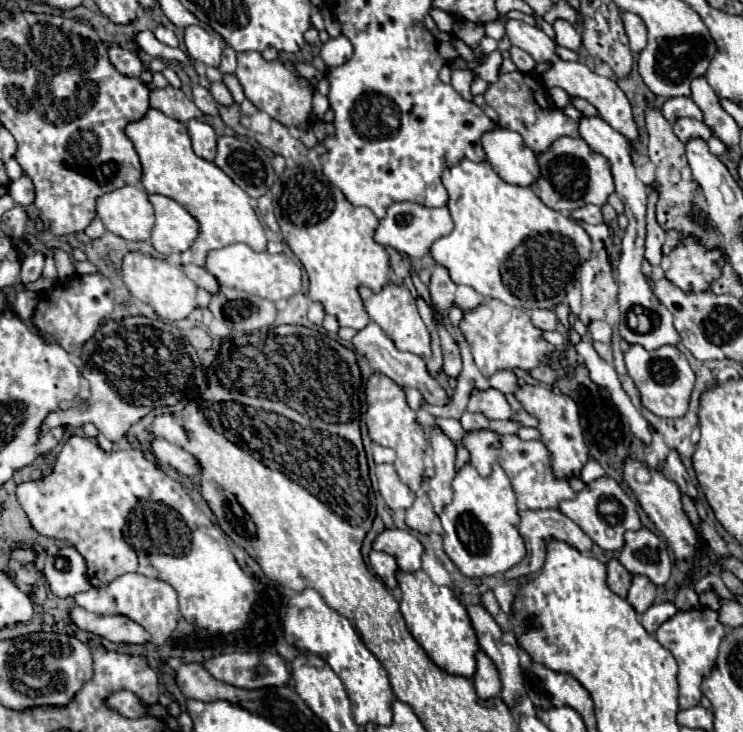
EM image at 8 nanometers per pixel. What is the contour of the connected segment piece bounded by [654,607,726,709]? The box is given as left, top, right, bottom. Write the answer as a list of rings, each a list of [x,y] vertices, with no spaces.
[[[700,607],[700,609],[692,609],[692,611],[678,611],[672,619],[668,619],[666,623],[660,625],[660,629],[656,631],[656,639],[662,647],[670,649],[670,653],[674,655],[676,663],[678,663],[678,703],[680,709],[690,709],[694,705],[700,703],[702,691],[700,691],[700,681],[712,671],[716,655],[718,655],[718,645],[724,639],[726,631],[724,625],[718,621],[718,613],[708,609],[708,607]]]

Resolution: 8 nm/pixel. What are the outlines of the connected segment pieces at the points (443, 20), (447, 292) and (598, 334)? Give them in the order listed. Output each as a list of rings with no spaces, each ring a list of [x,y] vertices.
[[[432,9],[432,17],[434,17],[436,25],[438,25],[442,31],[446,31],[446,33],[450,33],[450,31],[452,31],[452,17],[450,17],[446,11]]]
[[[436,265],[432,271],[432,281],[430,281],[430,297],[436,307],[440,307],[442,315],[448,315],[452,303],[454,303],[454,293],[456,285],[448,275],[448,269],[442,265]]]
[[[592,321],[588,325],[588,333],[594,341],[602,341],[602,343],[610,343],[612,339],[612,329],[604,323],[604,321]]]

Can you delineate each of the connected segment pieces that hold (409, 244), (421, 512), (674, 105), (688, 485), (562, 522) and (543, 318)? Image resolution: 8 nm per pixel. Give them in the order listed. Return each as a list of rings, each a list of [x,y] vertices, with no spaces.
[[[394,203],[388,209],[388,215],[380,221],[380,227],[374,235],[374,239],[384,245],[384,247],[394,247],[400,253],[406,253],[410,259],[420,259],[424,257],[432,243],[444,235],[448,235],[452,231],[452,217],[448,213],[448,207],[440,207],[440,209],[430,209],[424,205],[416,205],[416,203]]]
[[[420,493],[412,503],[412,507],[406,509],[406,525],[422,535],[428,535],[432,531],[434,517],[436,513],[432,509],[432,501],[424,493]]]
[[[672,97],[664,103],[662,107],[662,115],[674,123],[678,117],[692,117],[702,121],[702,111],[698,109],[698,105],[690,99],[690,97]]]
[[[670,451],[668,459],[666,459],[664,471],[680,487],[682,495],[688,495],[694,503],[698,501],[698,489],[692,485],[692,481],[690,481],[690,477],[688,477],[688,473],[686,473],[686,469],[684,469],[684,465],[682,465],[682,461],[680,461],[680,457],[678,457],[676,451]]]
[[[542,509],[542,511],[522,511],[520,513],[520,535],[522,535],[522,539],[524,539],[524,543],[526,543],[526,549],[528,549],[528,553],[526,553],[526,557],[516,565],[516,567],[512,567],[508,573],[506,573],[506,577],[508,579],[518,579],[518,577],[524,577],[524,575],[528,575],[528,573],[536,573],[536,571],[540,571],[542,569],[542,565],[544,565],[544,541],[546,539],[558,539],[558,541],[566,541],[568,545],[572,545],[572,547],[576,547],[578,551],[590,551],[592,549],[592,541],[590,541],[590,537],[586,537],[586,533],[574,523],[574,521],[570,521],[562,511],[558,511],[558,509]]]
[[[532,309],[530,311],[530,321],[534,327],[542,329],[542,331],[554,331],[556,329],[556,315],[548,309]]]

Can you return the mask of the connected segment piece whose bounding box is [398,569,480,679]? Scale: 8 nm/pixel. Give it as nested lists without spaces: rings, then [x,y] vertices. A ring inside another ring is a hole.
[[[420,569],[414,573],[398,573],[398,583],[402,589],[400,611],[412,637],[424,647],[428,657],[446,673],[472,679],[476,673],[476,653],[480,651],[472,621],[466,607],[460,603],[450,587],[434,585],[432,579]]]

